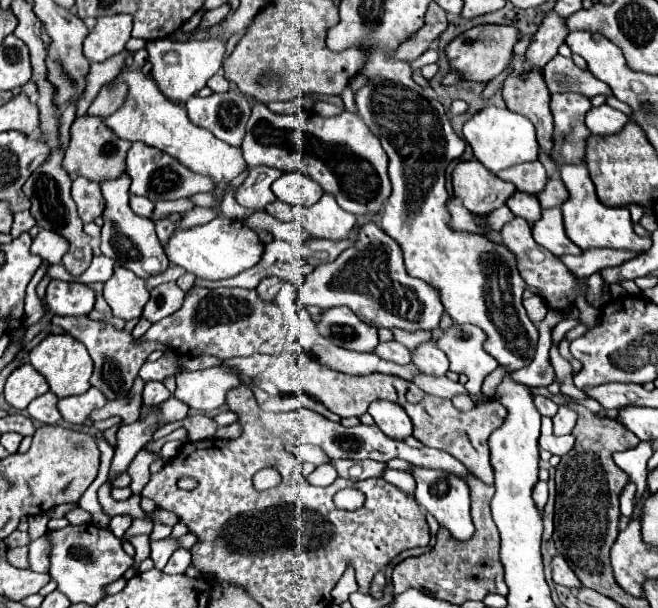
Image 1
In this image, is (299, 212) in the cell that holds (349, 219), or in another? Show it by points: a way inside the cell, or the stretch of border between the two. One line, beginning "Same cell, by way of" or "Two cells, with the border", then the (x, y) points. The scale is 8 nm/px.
Same cell, by way of (324, 210)

